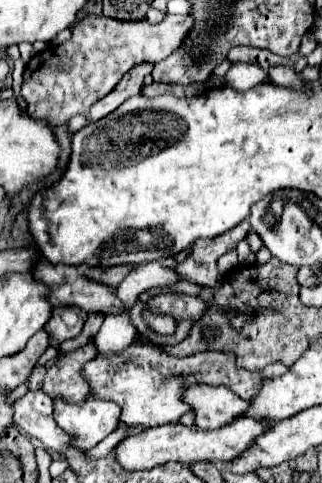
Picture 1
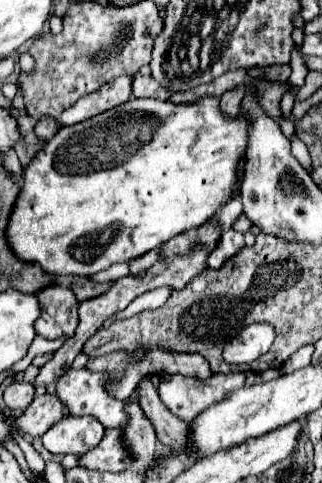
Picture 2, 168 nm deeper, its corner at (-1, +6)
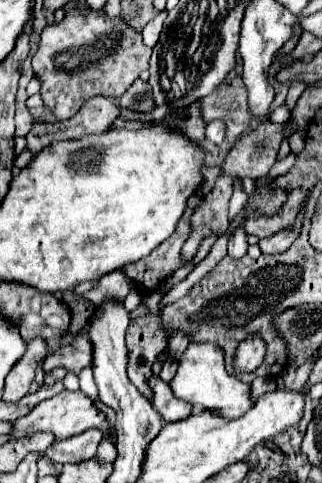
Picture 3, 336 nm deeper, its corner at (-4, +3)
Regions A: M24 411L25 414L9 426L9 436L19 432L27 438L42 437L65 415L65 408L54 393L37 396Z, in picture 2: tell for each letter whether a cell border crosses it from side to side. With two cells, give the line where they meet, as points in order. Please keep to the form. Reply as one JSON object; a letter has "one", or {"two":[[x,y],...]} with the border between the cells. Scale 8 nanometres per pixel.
{"A":"one"}

